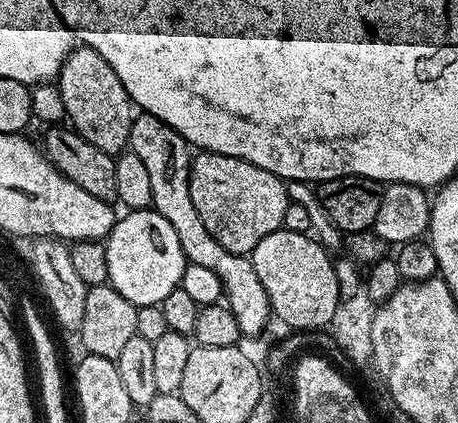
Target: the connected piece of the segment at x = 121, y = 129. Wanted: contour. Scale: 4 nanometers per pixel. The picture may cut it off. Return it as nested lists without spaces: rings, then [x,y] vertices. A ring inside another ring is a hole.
[[[79,44],[68,56],[57,79],[61,100],[65,100],[66,121],[93,148],[118,156],[128,149],[133,117],[133,103],[125,84],[117,80],[117,72],[105,64],[105,59],[93,48]],[[72,122],[72,123],[71,123]]]

